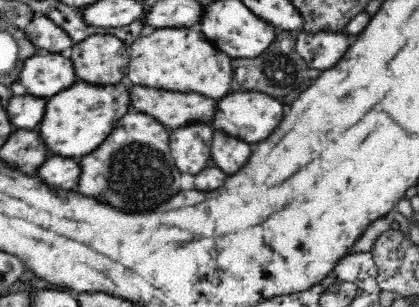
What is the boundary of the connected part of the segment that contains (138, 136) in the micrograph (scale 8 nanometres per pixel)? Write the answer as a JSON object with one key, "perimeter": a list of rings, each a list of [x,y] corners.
{"perimeter":[[[127,113],[119,119],[119,127],[111,131],[111,139],[81,159],[79,165],[83,167],[83,175],[79,177],[77,191],[85,197],[103,199],[103,203],[125,213],[141,213],[159,207],[163,199],[181,191],[179,177],[182,172],[173,163],[167,131],[169,129],[149,115]]]}

